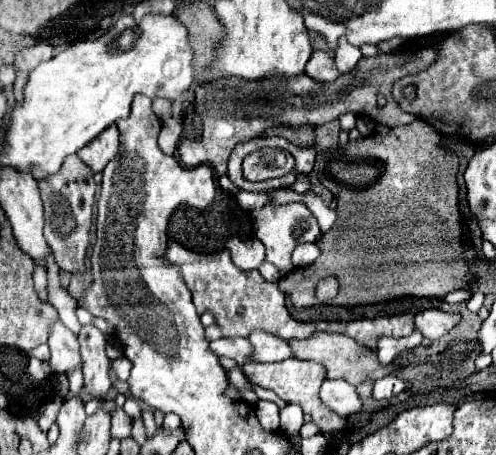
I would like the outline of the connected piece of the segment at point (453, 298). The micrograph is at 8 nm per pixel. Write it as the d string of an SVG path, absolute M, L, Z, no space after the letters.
M453 290L453 292L447 292L441 300L449 302L449 304L459 304L463 300L469 300L473 294L475 294L475 290L471 290L471 292L467 292L467 290Z

